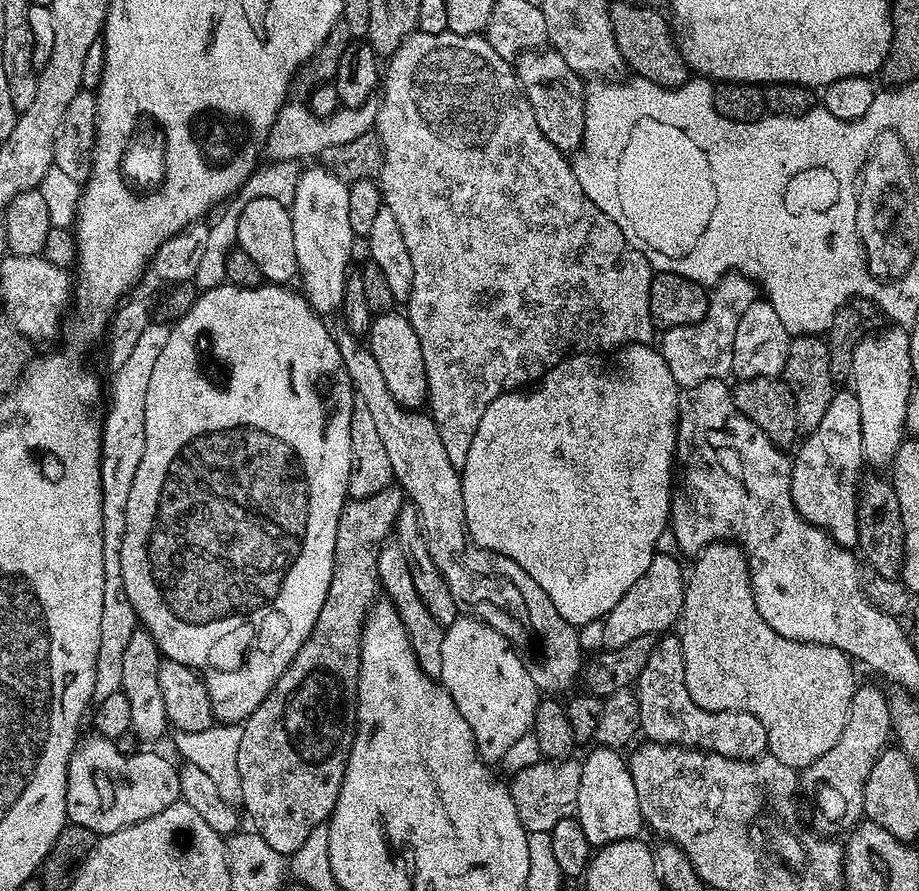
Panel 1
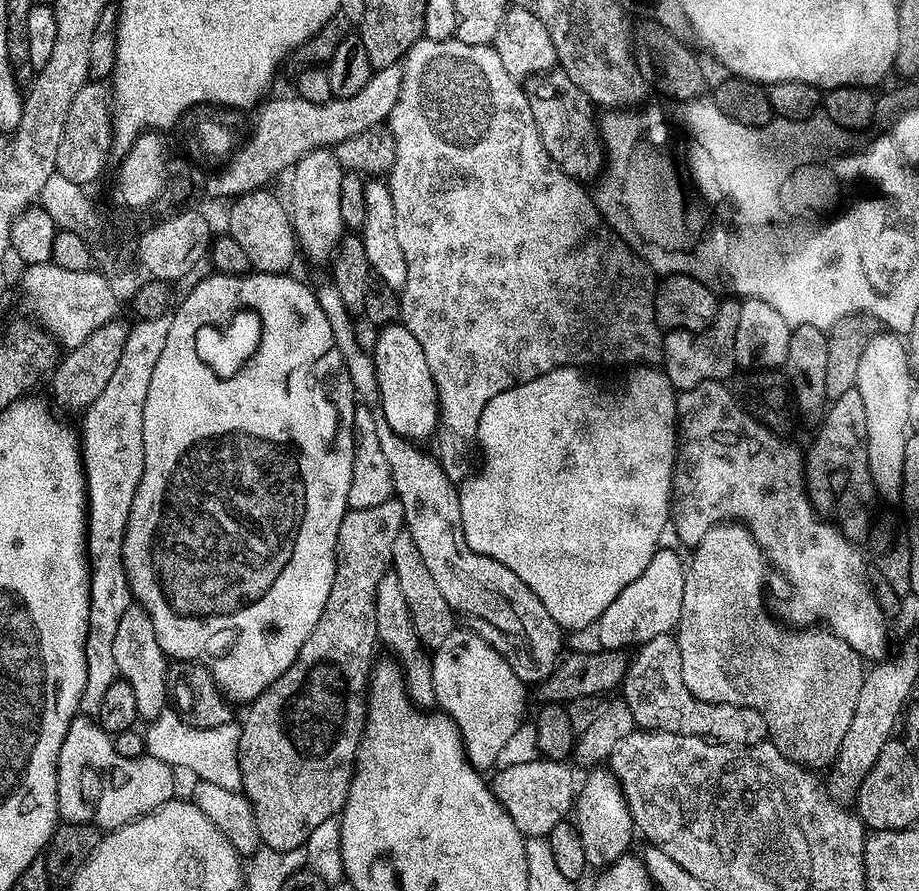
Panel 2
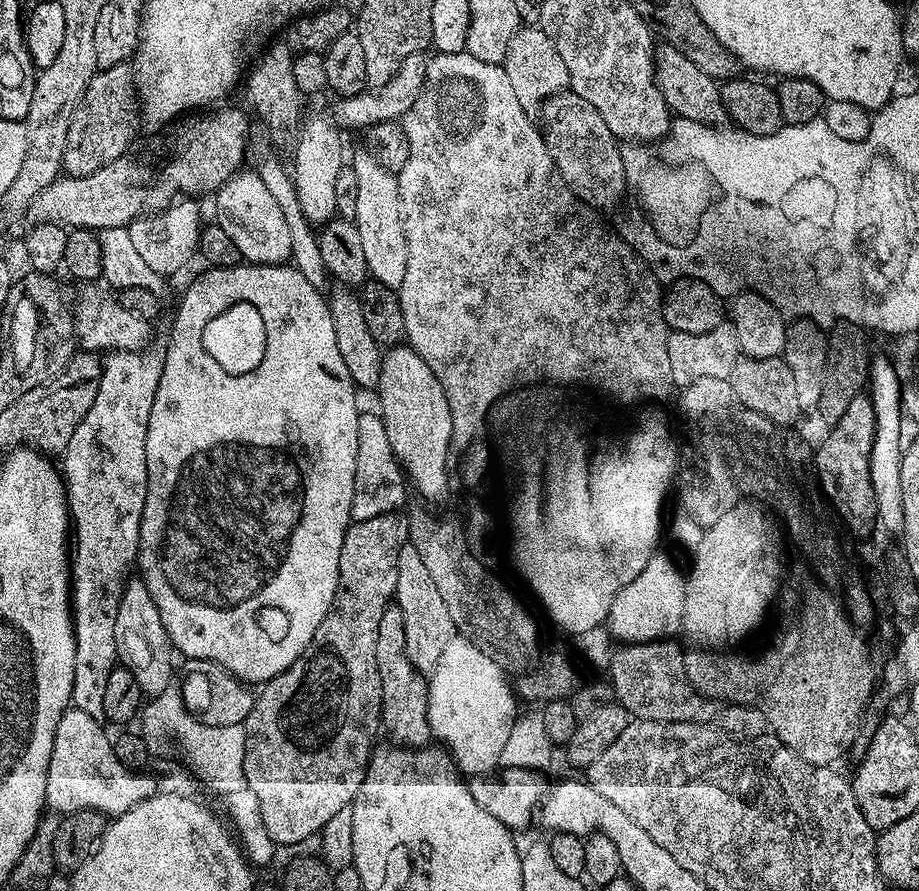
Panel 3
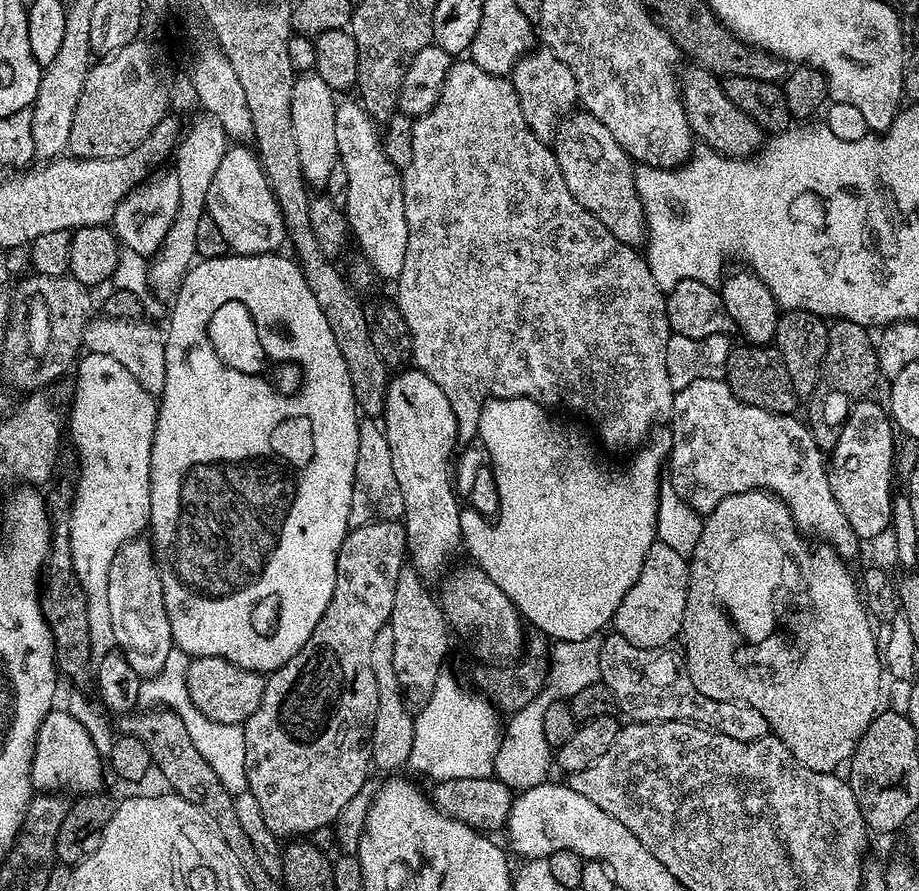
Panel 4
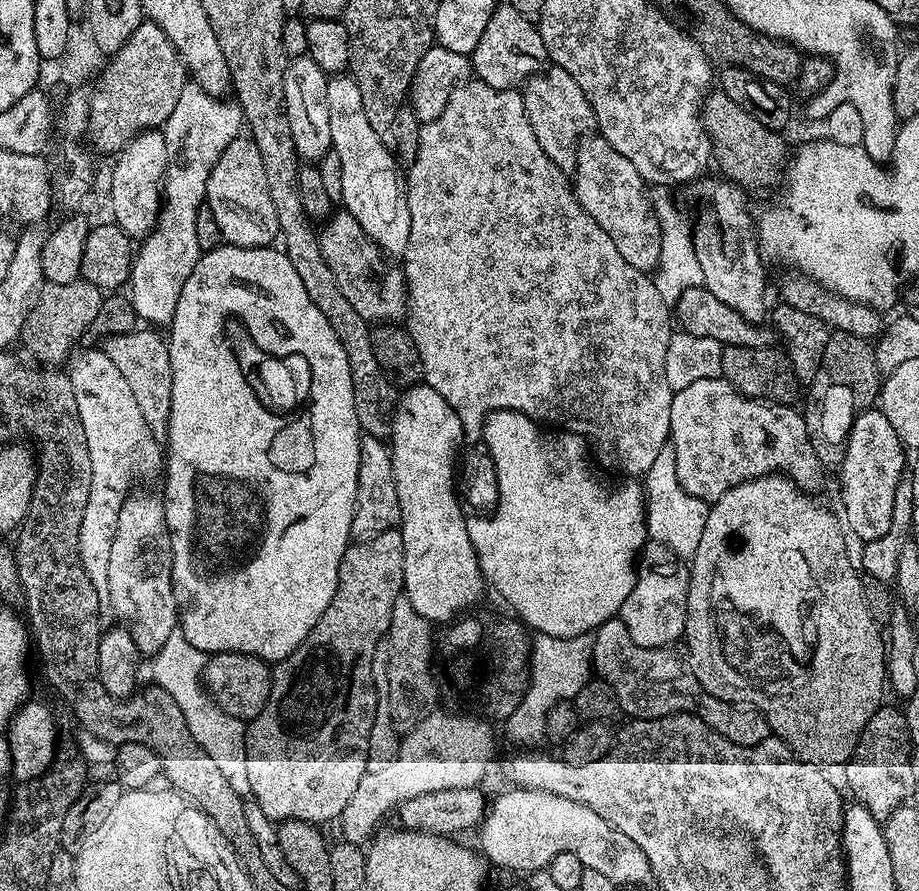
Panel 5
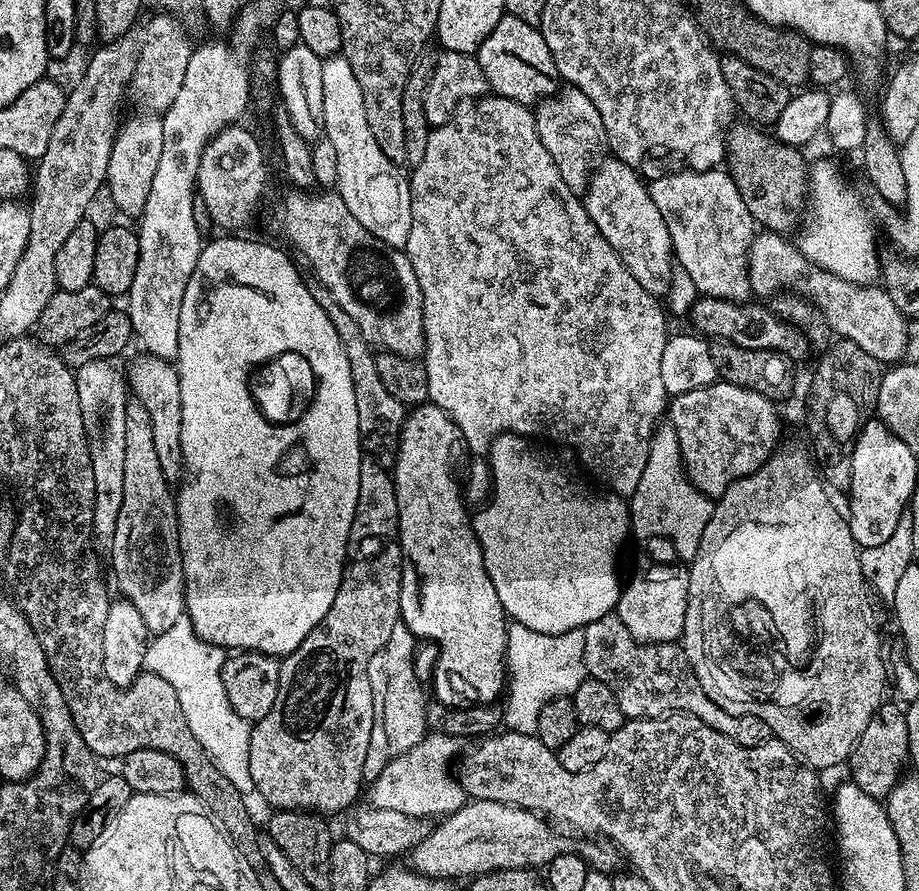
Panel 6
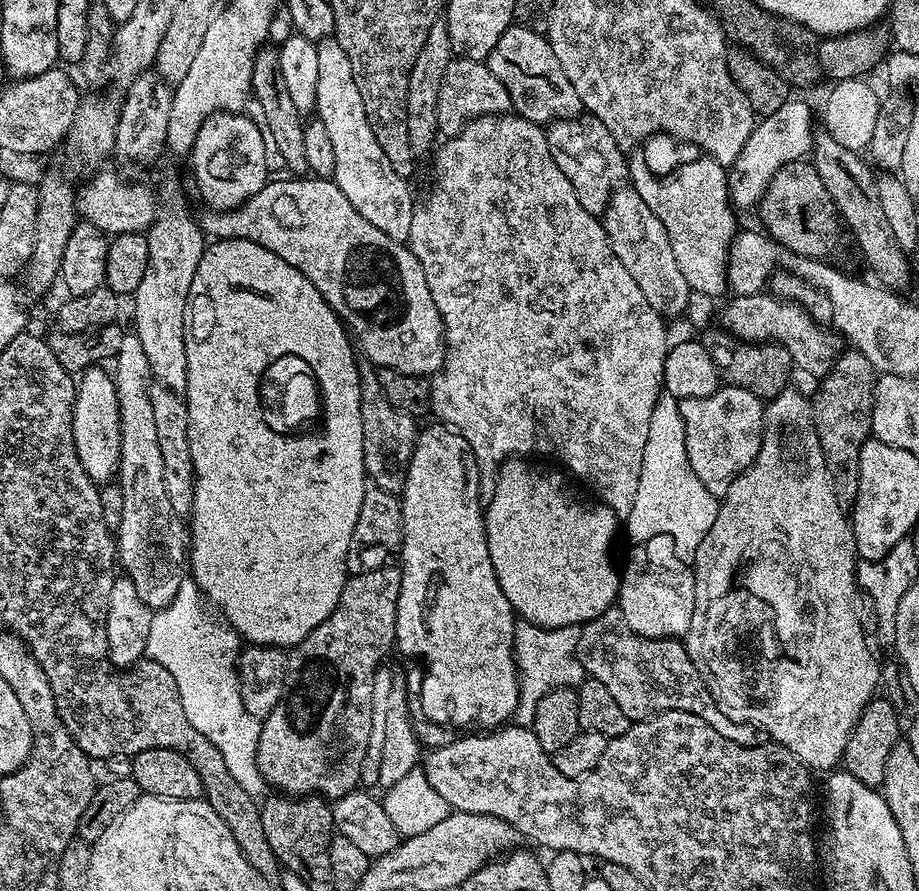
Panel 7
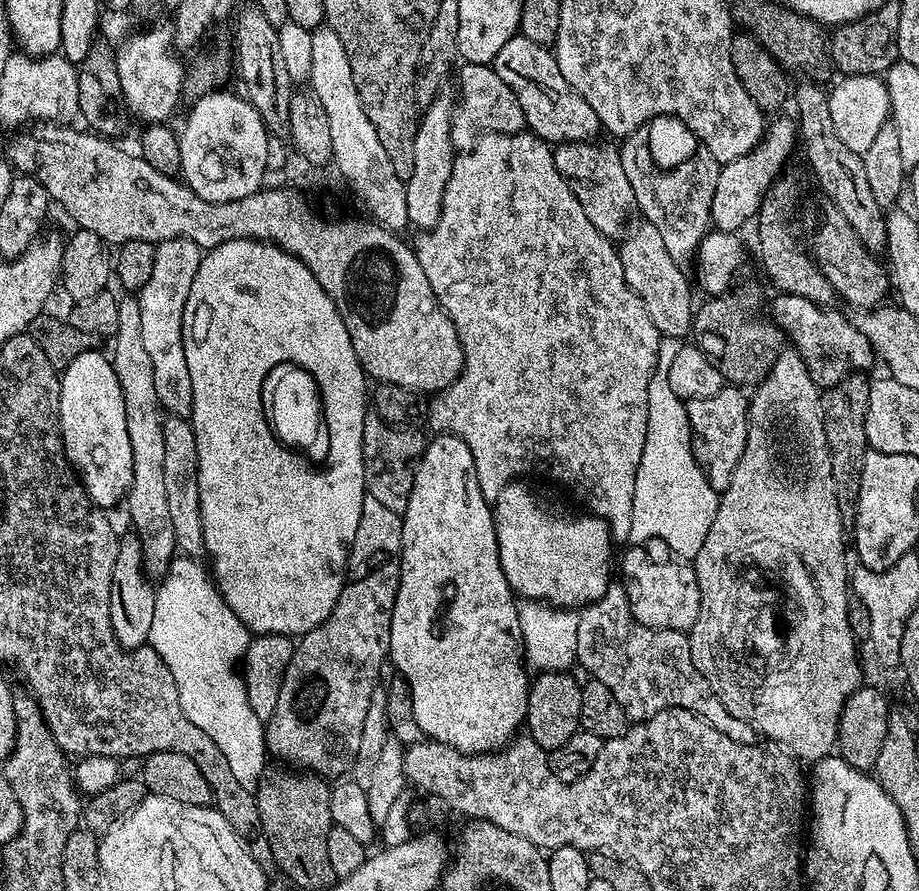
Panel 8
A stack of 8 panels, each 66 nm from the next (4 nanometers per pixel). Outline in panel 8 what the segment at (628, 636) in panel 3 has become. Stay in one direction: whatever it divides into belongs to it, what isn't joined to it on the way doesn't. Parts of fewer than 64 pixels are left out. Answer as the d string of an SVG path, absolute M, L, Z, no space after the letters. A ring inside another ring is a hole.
M654 538L647 546L629 543L627 547L624 557L621 560L619 557L618 572L624 575L622 583L634 618L642 622L642 626L651 628L679 632L691 630L700 609L695 567L688 562L677 562L662 538Z

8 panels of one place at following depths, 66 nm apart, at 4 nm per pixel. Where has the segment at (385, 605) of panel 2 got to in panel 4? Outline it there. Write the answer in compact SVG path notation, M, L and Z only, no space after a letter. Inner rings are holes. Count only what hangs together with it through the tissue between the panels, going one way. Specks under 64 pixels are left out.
M391 626L378 630L374 646L370 650L370 662L374 666L374 678L378 682L378 714L372 731L372 763L377 769L380 767L382 771L388 772L384 774L396 774L400 767L403 769L408 763L416 721L394 674L394 630Z

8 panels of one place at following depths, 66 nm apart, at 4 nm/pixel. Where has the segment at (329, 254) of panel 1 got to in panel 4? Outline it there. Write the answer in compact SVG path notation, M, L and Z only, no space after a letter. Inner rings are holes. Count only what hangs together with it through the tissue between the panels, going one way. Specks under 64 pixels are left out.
M314 74L297 75L294 82L294 94L290 98L290 114L294 122L294 134L298 142L298 158L302 162L302 174L309 185L327 185L334 166L338 163L338 138L334 138L334 114L337 97Z

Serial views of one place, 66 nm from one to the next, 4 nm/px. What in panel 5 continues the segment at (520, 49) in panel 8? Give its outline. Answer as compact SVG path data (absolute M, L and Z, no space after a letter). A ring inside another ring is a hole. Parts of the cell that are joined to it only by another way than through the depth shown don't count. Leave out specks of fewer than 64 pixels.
M506 2L497 3L496 9L490 14L490 22L486 22L482 42L478 42L478 46L472 51L470 57L470 68L475 79L482 81L486 86L519 89L529 76L537 76L539 72L544 71L548 63L548 51L542 42L539 27L533 21L522 18L522 14L518 14L518 10L514 10L514 6L510 6Z

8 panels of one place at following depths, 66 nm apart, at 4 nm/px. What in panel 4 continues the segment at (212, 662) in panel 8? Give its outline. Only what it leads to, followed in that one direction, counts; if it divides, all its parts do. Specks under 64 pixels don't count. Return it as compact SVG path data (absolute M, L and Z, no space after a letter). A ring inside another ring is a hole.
M173 647L172 652L166 658L166 666L158 675L145 679L140 686L141 701L153 700L153 705L163 706L173 712L176 712L186 722L186 730L190 733L190 738L194 746L198 746L198 754L206 758L210 764L210 770L218 774L222 786L233 794L248 791L248 779L246 778L246 738L244 730L238 724L223 724L214 722L194 706L190 700L188 687L184 685L184 674L188 670L188 653L182 649Z

